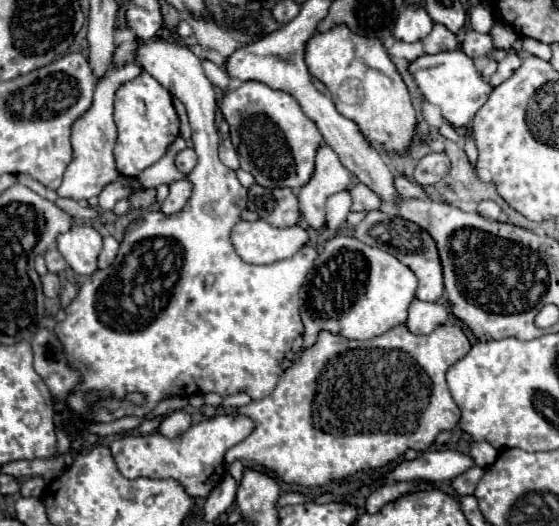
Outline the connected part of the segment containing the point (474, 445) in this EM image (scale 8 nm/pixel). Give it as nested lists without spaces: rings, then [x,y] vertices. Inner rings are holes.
[[[470,441],[468,453],[472,455],[474,465],[484,467],[484,469],[486,469],[488,465],[492,465],[492,463],[496,461],[496,457],[498,457],[498,451],[496,451],[488,441]]]

